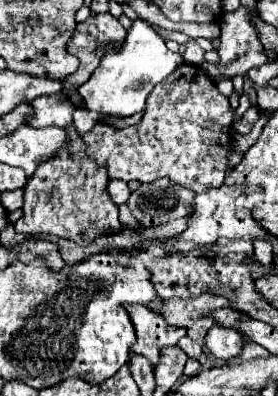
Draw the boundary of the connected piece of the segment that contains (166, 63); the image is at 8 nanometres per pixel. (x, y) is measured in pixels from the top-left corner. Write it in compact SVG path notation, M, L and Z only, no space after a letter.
M137 18L133 20L131 28L127 30L125 42L121 46L105 44L101 46L105 52L101 56L99 66L91 74L91 78L79 86L79 96L83 102L76 108L73 114L73 124L83 136L91 130L91 126L97 122L103 122L105 114L117 114L117 116L131 116L145 108L145 100L149 92L165 78L169 76L179 64L183 64L181 54L171 54L165 46L163 36L145 20Z

